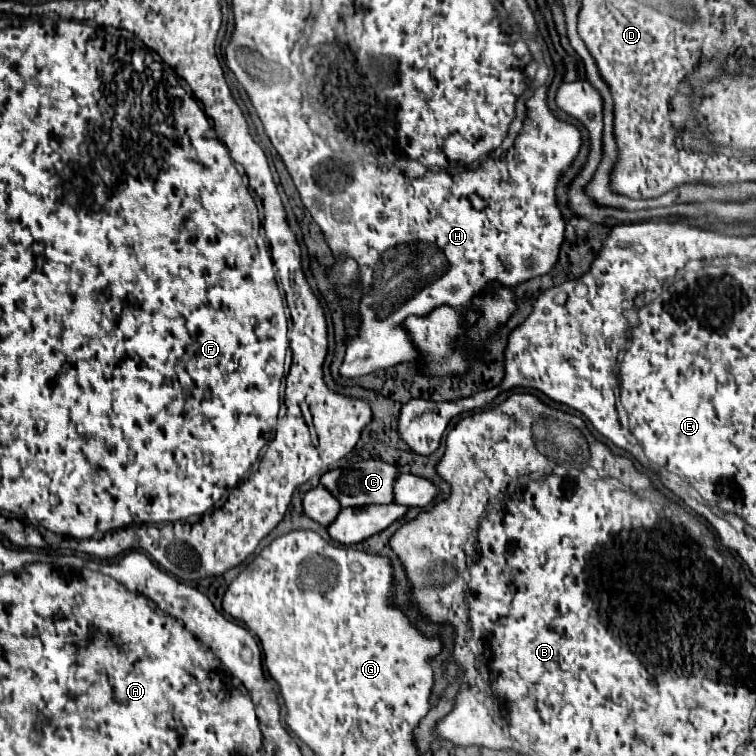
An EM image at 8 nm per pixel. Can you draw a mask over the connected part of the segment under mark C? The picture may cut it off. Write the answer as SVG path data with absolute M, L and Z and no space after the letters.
M368 459L344 469L332 469L322 475L320 483L330 489L340 501L342 507L362 507L372 503L392 503L394 501L394 481L398 477L398 467L382 459Z

